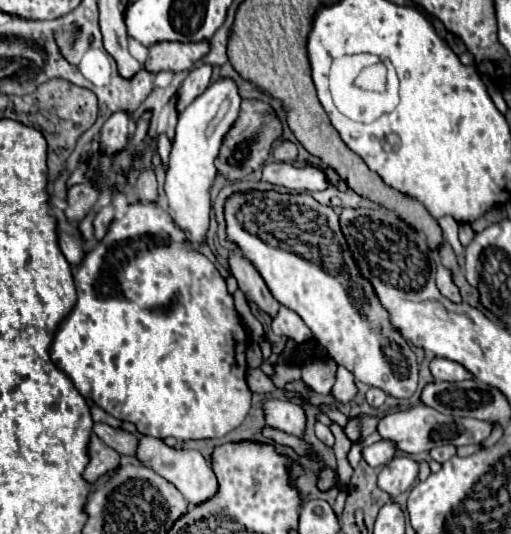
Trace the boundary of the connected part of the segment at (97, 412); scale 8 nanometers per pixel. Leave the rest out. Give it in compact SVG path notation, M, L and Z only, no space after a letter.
M92 407L92 419L96 421L96 423L106 423L106 425L112 425L112 427L120 427L122 425L122 421L120 419L116 419L116 417L112 417L110 413L106 413L104 409L100 409L100 407Z

